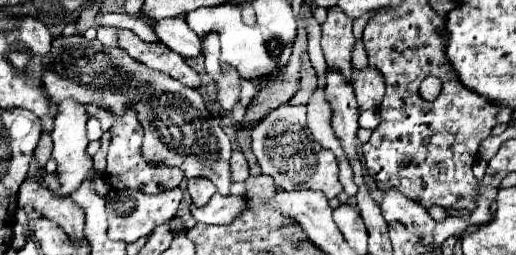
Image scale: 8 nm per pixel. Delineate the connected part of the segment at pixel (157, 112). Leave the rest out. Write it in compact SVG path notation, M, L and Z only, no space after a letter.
M58 36L52 40L50 52L42 58L44 72L42 72L42 90L46 98L54 104L60 104L68 98L74 98L80 104L96 104L110 112L122 112L124 104L134 104L138 110L138 118L144 126L144 142L142 142L142 156L148 162L166 162L170 166L178 166L186 178L198 178L204 176L218 188L220 194L230 194L232 184L232 172L230 172L230 154L232 154L232 142L222 130L220 124L212 122L210 112L204 106L202 96L194 90L184 86L182 82L170 78L168 74L162 74L158 70L150 70L144 64L138 64L134 58L130 58L122 48L108 48L102 46L98 40L86 40L84 36Z

